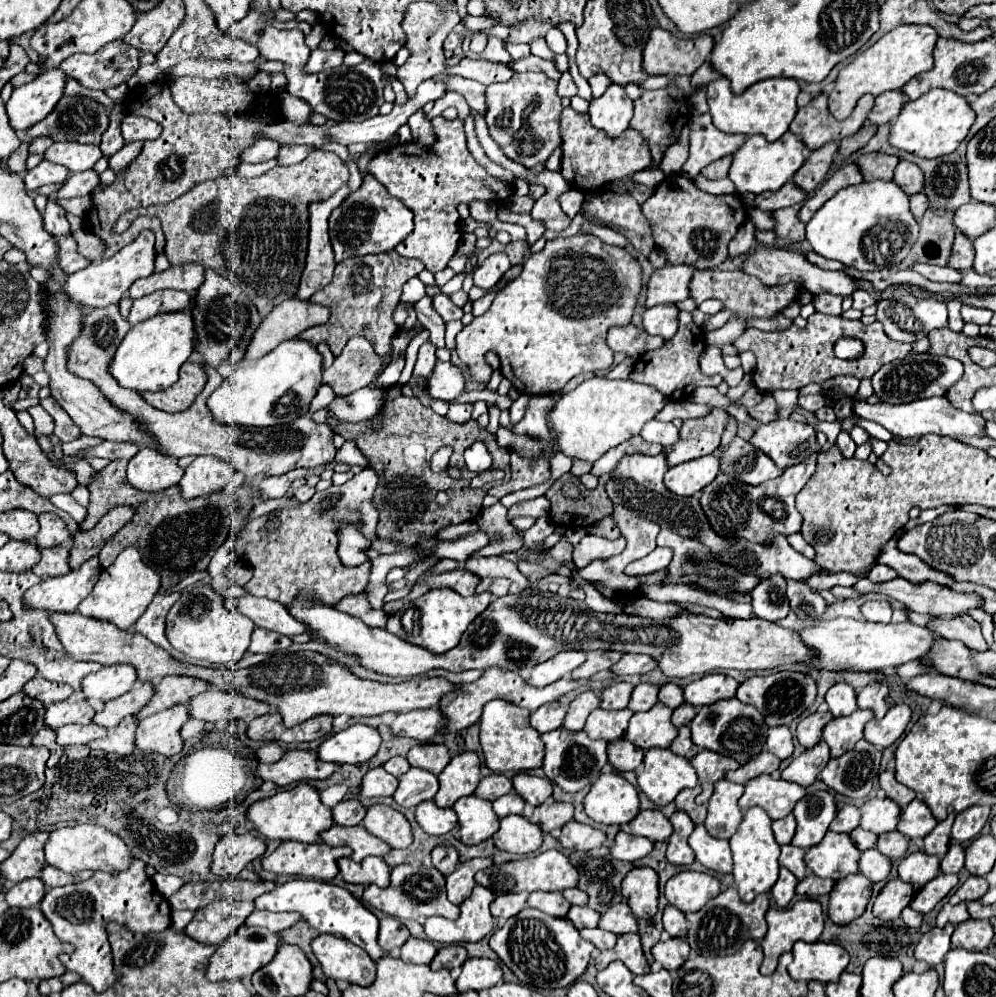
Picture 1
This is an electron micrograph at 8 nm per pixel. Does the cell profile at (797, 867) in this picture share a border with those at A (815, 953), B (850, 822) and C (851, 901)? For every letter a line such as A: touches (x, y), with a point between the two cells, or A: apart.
A: apart
B: apart
C: apart

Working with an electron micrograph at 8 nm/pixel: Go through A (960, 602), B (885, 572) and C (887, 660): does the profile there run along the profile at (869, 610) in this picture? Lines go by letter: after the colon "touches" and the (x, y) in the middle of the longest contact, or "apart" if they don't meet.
A: touches (882, 597)
B: apart
C: touches (877, 621)

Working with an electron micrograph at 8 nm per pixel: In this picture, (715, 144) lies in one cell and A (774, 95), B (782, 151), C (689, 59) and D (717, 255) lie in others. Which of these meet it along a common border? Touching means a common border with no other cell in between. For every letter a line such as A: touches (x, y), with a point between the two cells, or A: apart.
A: touches (722, 130)
B: touches (740, 146)
C: apart
D: touches (686, 176)

